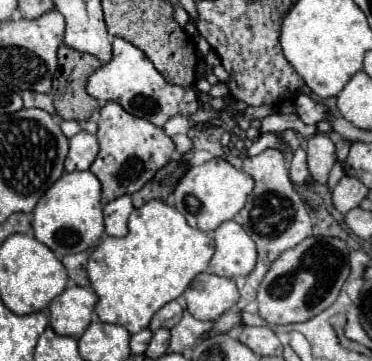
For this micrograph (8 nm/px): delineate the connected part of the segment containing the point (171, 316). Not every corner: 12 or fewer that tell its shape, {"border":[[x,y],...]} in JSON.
{"border":[[176,301],[166,303],[150,321],[148,329],[172,329],[182,319]]}

